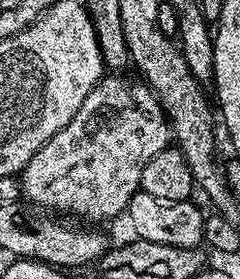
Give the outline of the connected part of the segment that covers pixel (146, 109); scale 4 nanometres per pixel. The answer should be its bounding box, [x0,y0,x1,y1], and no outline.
[20,77,172,225]

